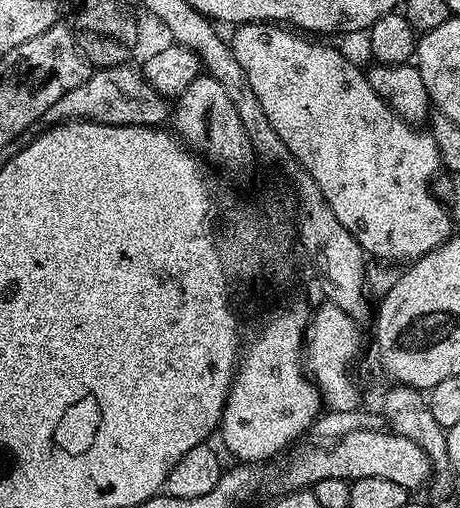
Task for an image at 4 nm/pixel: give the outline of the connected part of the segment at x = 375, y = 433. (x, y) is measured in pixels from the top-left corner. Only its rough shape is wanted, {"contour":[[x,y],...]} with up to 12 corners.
{"contour":[[389,428],[357,429],[283,467],[283,490],[389,479],[414,491],[430,456]]}

